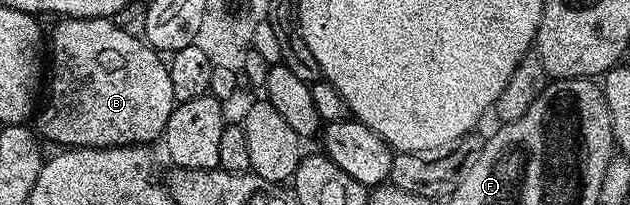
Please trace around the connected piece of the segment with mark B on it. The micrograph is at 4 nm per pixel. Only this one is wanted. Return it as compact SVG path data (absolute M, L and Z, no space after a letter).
M76 16L59 22L52 32L49 32L49 80L51 76L51 93L47 96L47 105L40 107L37 112L39 128L37 132L44 141L52 140L55 146L70 146L72 148L122 148L124 144L150 145L150 140L158 141L163 135L165 126L169 122L169 114L173 114L176 106L173 94L173 82L169 78L169 64L160 53L156 52L150 44L144 42L138 35L126 32L115 25L114 19L106 16L97 18L77 18Z

